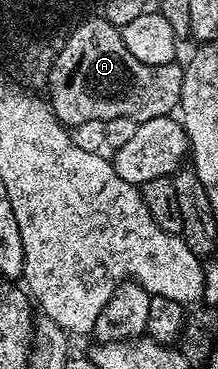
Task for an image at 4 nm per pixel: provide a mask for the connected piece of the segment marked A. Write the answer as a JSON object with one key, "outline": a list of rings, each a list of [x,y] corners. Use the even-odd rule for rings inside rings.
{"outline":[[[85,18],[80,23],[73,28],[76,35],[69,36],[69,47],[58,60],[57,70],[53,73],[53,93],[47,97],[62,124],[72,126],[111,118],[131,118],[140,122],[178,111],[185,73],[180,63],[151,66],[151,70],[135,66],[135,54],[123,46],[118,25],[104,18]],[[125,74],[127,86],[145,92],[121,92],[125,90]]]}

